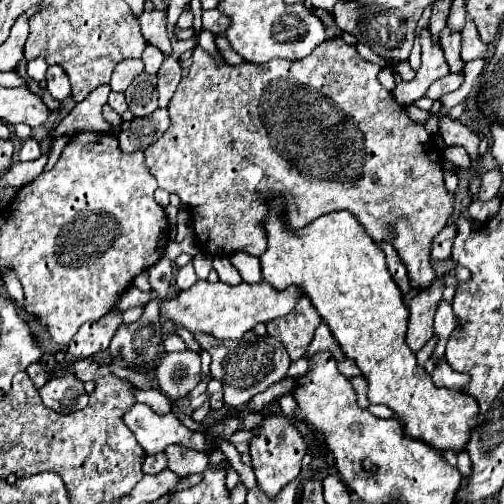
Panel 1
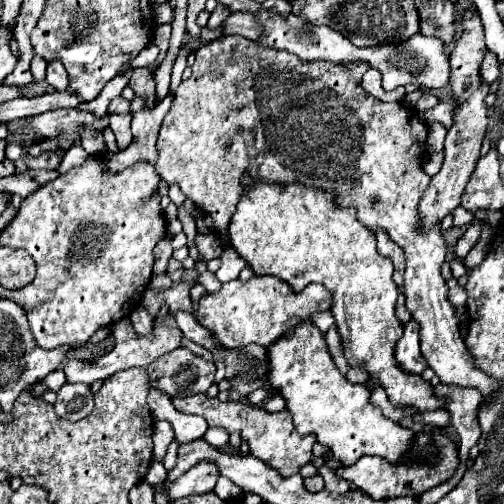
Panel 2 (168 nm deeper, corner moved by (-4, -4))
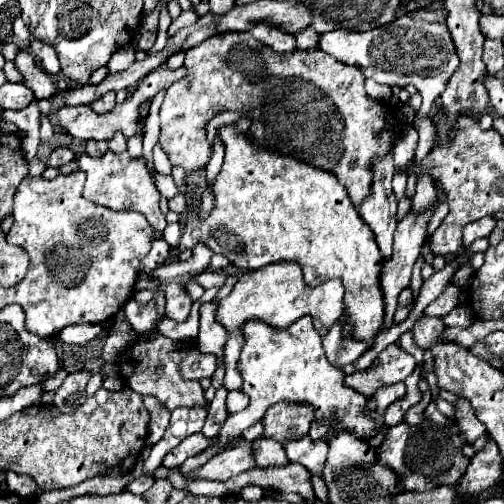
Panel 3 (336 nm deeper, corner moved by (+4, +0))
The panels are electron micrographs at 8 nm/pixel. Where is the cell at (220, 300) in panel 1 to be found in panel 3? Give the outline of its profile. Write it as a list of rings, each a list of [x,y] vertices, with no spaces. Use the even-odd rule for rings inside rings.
[[[284,262],[284,264],[270,264],[264,268],[258,268],[254,272],[244,272],[240,280],[236,282],[234,290],[230,296],[220,300],[216,320],[228,330],[228,342],[226,342],[226,378],[224,378],[224,388],[226,390],[240,390],[242,388],[242,378],[240,372],[236,370],[236,362],[240,356],[240,348],[244,344],[244,338],[240,336],[240,326],[248,318],[258,318],[272,328],[288,328],[294,324],[298,318],[310,314],[314,318],[314,328],[332,328],[338,324],[346,312],[344,312],[344,286],[340,280],[328,280],[322,286],[308,286],[304,282],[304,276],[300,272],[298,264]]]

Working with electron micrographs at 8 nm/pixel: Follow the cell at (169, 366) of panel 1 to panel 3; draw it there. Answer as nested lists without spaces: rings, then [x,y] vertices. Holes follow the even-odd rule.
[[[198,350],[190,352],[184,360],[182,360],[182,366],[180,366],[180,372],[186,380],[202,380],[202,378],[210,378],[216,370],[218,362],[216,362],[216,356],[212,354],[202,354]]]

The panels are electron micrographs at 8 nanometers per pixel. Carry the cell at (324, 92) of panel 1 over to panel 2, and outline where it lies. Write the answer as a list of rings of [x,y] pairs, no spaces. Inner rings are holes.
[[[222,36],[218,40],[214,40],[212,44],[202,46],[196,52],[196,62],[192,66],[192,76],[184,82],[180,82],[180,86],[176,88],[176,98],[172,102],[170,112],[166,114],[160,134],[158,134],[158,160],[154,164],[156,172],[160,174],[160,178],[164,182],[168,182],[168,186],[178,184],[180,190],[184,192],[186,198],[190,198],[204,216],[210,216],[214,220],[214,234],[218,234],[226,244],[228,244],[228,226],[232,220],[232,214],[236,210],[236,204],[246,196],[246,186],[242,186],[242,176],[248,174],[252,180],[262,180],[262,182],[270,182],[270,184],[302,184],[302,186],[310,186],[316,190],[324,190],[324,192],[336,192],[336,204],[338,206],[350,206],[356,210],[358,220],[372,232],[376,232],[378,228],[386,230],[388,236],[404,250],[406,254],[406,272],[404,272],[404,294],[406,294],[406,308],[412,312],[412,318],[416,322],[420,322],[420,348],[422,348],[422,356],[426,358],[428,366],[440,376],[440,380],[444,384],[454,384],[454,386],[474,386],[482,392],[482,396],[490,396],[496,392],[498,382],[492,380],[492,376],[480,372],[474,366],[474,360],[460,336],[458,330],[458,322],[454,318],[454,306],[448,302],[448,286],[440,274],[440,268],[446,260],[446,242],[444,242],[444,234],[442,234],[442,224],[436,224],[436,228],[428,228],[428,232],[420,232],[420,212],[418,212],[418,204],[420,204],[420,196],[424,194],[424,190],[428,188],[432,176],[428,176],[424,172],[424,160],[428,156],[426,150],[426,138],[428,138],[428,126],[420,120],[418,112],[414,112],[412,108],[404,106],[402,102],[382,102],[378,98],[374,98],[372,94],[368,94],[362,88],[362,76],[368,70],[368,64],[332,64],[332,62],[324,62],[324,60],[316,60],[316,62],[302,62],[300,58],[296,58],[294,54],[288,52],[280,52],[280,50],[272,50],[272,48],[264,48],[254,44],[248,38],[242,36]]]

